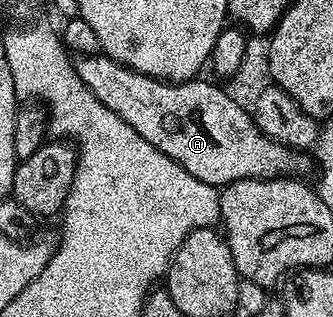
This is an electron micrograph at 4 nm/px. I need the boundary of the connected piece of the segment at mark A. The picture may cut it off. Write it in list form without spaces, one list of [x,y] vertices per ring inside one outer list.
[[[104,54],[82,56],[75,64],[83,84],[107,110],[119,114],[135,134],[147,138],[167,158],[179,162],[199,182],[214,186],[240,180],[289,178],[311,168],[304,151],[273,140],[259,130],[250,109],[230,98],[212,79],[166,82],[139,74]]]

